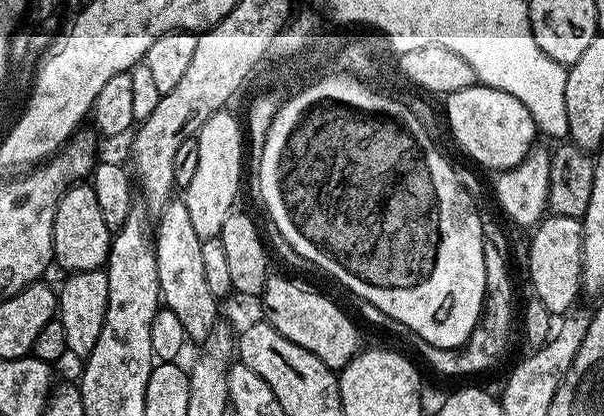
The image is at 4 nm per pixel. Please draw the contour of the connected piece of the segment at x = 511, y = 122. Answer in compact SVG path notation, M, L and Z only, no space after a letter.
M481 83L464 87L449 94L446 101L446 121L454 141L475 161L486 169L505 171L515 169L535 148L534 137L539 136L528 107L508 91L493 89Z

